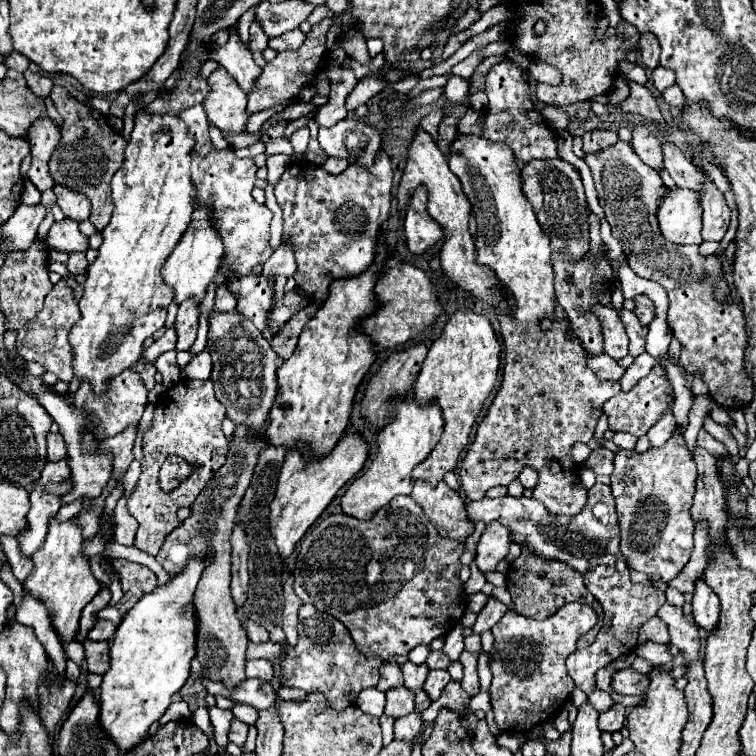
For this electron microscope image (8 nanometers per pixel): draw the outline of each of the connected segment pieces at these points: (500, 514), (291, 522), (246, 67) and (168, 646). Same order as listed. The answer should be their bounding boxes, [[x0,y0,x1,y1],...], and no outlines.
[[465,482,665,694],[269,434,367,560],[207,26,261,92],[99,560,207,752]]

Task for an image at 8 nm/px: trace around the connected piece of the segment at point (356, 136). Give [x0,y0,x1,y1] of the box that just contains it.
[319,118,381,168]

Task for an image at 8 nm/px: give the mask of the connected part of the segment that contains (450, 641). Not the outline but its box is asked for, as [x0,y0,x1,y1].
[443,626,463,660]

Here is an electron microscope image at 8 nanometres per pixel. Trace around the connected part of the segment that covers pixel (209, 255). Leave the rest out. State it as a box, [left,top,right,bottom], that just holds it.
[163,206,223,304]

